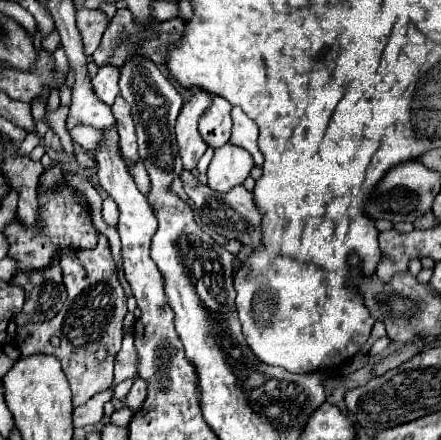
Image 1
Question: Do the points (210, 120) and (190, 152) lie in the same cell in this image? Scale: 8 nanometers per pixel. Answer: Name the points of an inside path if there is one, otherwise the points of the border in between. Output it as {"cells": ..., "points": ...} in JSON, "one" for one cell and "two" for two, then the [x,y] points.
{"cells":"two","points":[[208,147],[199,133],[198,122],[201,115],[211,106],[212,96]]}

